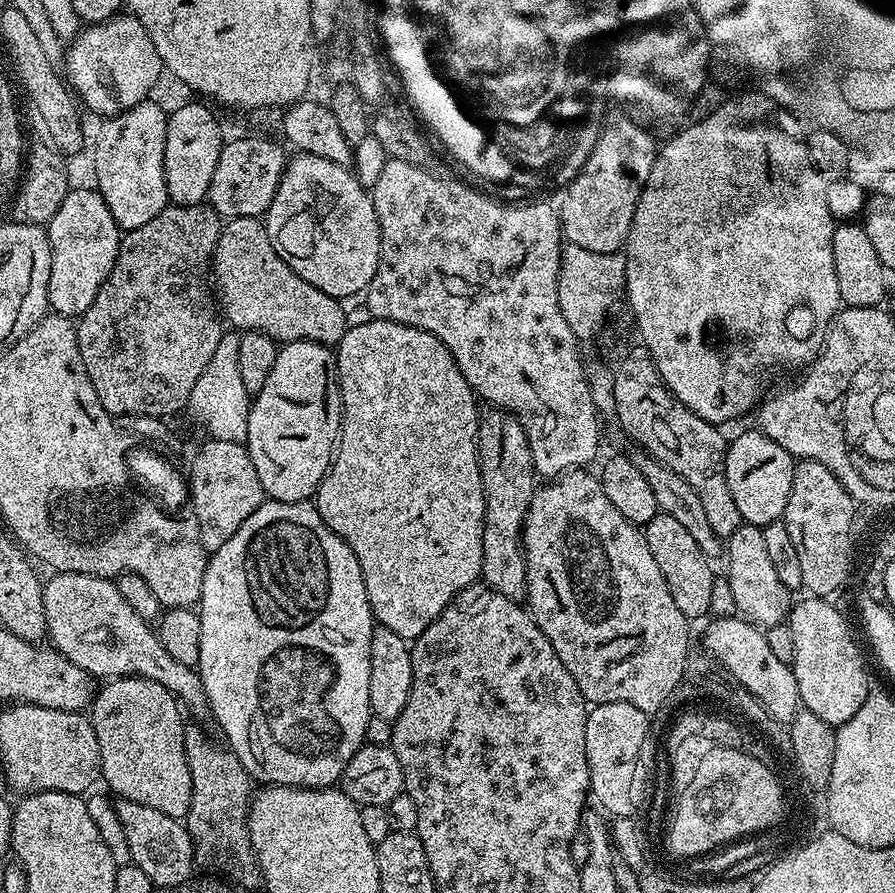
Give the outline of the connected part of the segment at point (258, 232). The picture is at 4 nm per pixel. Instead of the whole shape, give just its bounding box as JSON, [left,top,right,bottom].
[212,217,350,347]

